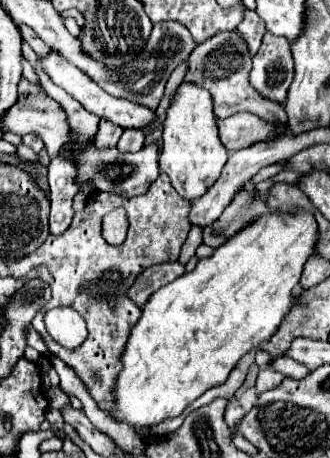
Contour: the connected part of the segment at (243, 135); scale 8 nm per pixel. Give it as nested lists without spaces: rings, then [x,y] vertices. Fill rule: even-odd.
[[[236,113],[226,119],[218,119],[216,125],[220,131],[220,139],[228,151],[250,147],[250,143],[264,141],[276,131],[274,125],[256,119],[256,115],[252,113]]]

